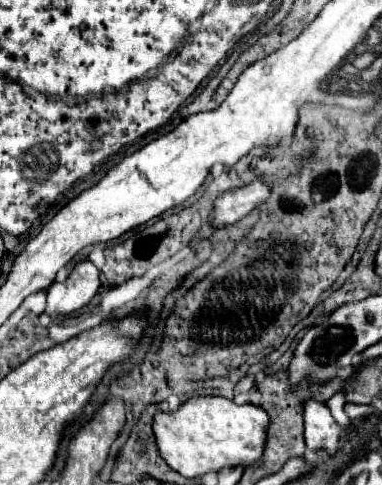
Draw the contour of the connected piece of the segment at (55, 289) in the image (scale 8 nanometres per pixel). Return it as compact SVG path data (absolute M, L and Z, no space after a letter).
M89 261L77 263L65 283L53 283L47 289L47 315L67 315L81 307L85 307L97 289L101 287L99 281L101 271Z

